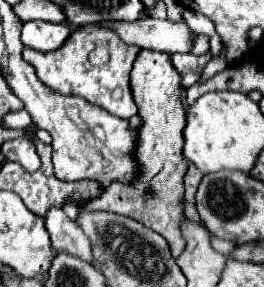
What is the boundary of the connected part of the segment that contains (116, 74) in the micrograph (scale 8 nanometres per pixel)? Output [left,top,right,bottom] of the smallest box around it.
[23,26,141,118]

